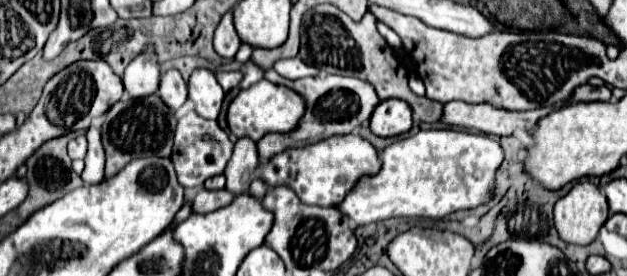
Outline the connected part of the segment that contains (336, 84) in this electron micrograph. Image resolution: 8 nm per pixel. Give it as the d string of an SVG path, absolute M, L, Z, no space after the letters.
M271 69L271 79L267 79L267 81L291 87L293 91L303 95L307 101L307 111L305 111L303 119L299 121L297 129L293 129L289 133L267 133L263 139L257 141L259 159L265 159L265 161L269 161L279 151L285 151L291 147L307 147L307 145L313 145L327 137L333 137L333 135L347 135L355 127L359 127L363 121L367 121L371 117L371 113L375 111L375 107L381 103L375 89L369 83L355 79L355 77L327 75L327 77L305 77L305 79L297 79L297 81L287 81Z

